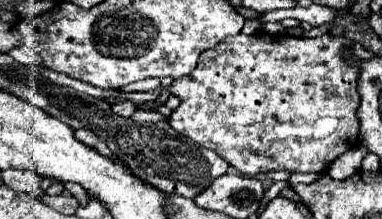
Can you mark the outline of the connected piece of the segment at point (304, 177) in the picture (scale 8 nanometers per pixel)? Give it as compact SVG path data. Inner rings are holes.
M294 173L290 176L288 181L292 187L295 187L298 184L310 184L320 177L320 173Z

